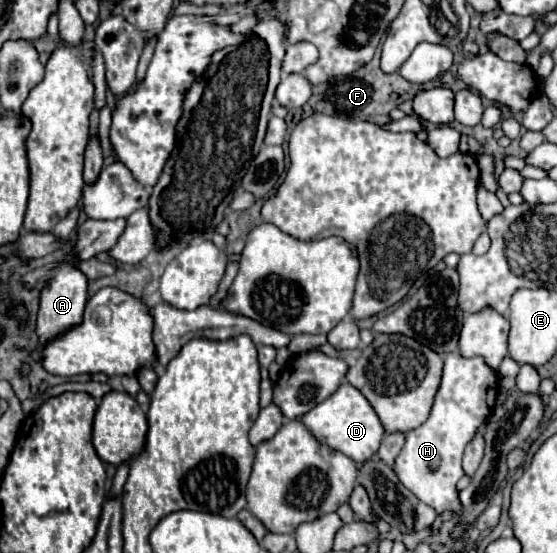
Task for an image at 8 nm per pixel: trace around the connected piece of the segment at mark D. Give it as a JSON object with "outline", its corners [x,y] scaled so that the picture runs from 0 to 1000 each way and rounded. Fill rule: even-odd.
{"outline":[[[616,691],[605,709],[566,734],[558,745],[551,745],[540,763],[558,778],[558,785],[591,810],[634,828],[637,835],[659,835],[666,825],[680,814],[680,803],[688,796],[688,767],[680,763],[680,752],[673,749],[670,734],[659,727],[659,720],[637,705],[627,691]]]}

